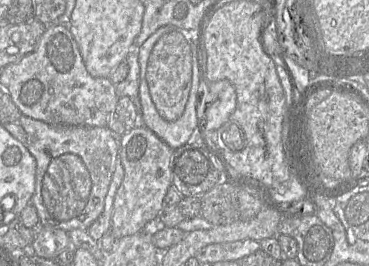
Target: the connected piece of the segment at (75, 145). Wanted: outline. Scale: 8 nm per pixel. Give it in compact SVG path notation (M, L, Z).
M23 114L19 118L19 123L24 128L29 138L26 148L36 160L35 191L31 198L31 204L33 204L37 210L37 214L40 219L40 226L59 228L67 232L73 229L88 230L90 225L102 214L104 210L104 200L119 157L119 137L116 136L108 127L55 126L30 118Z

